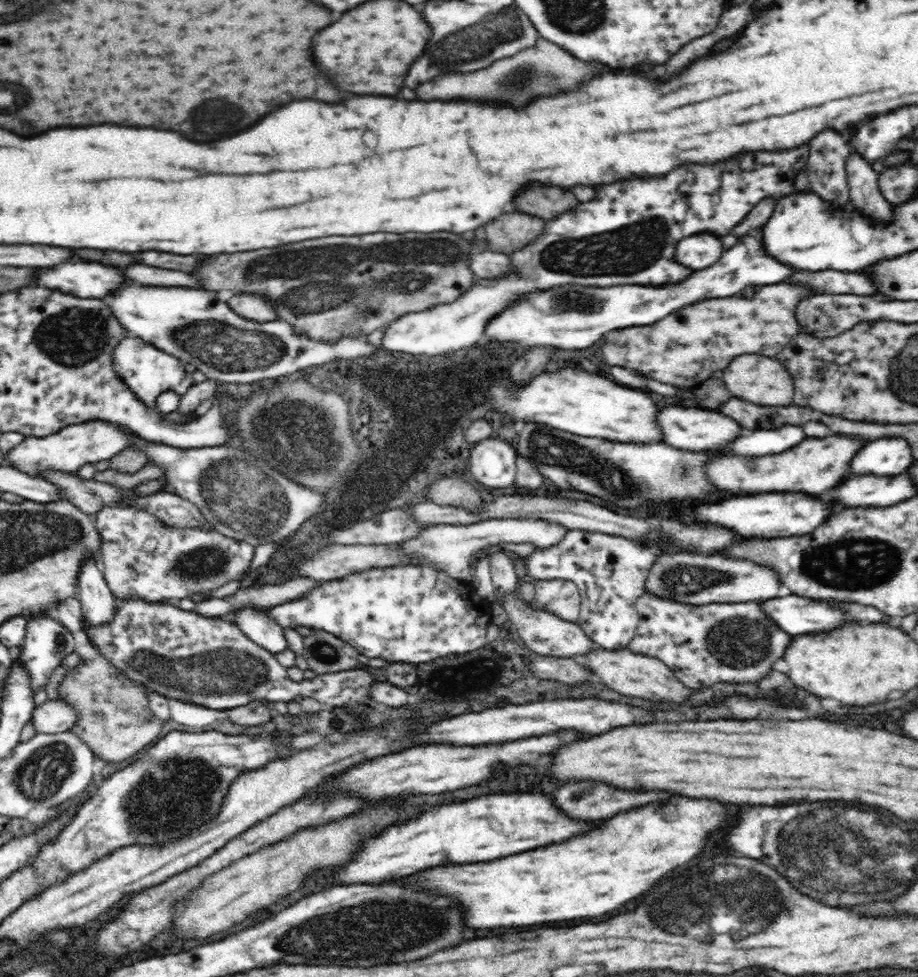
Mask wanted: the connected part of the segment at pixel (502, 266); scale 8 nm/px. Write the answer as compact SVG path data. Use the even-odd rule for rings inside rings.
M487 249L477 254L472 253L469 256L469 267L478 279L500 278L511 271L511 260L506 253Z

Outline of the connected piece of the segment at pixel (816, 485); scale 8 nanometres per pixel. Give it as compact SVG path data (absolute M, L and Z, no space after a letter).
M836 434L830 438L806 438L800 446L778 454L778 456L764 456L764 458L732 458L732 456L714 456L704 470L708 480L716 484L720 490L728 492L806 492L806 494L822 494L826 490L836 488L848 474L850 462L854 454L864 448L866 442L856 438L848 438L844 434Z

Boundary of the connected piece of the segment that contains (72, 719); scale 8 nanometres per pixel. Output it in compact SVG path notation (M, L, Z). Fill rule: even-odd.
M60 699L46 700L43 705L35 707L34 710L32 710L32 720L35 730L37 730L38 733L58 734L70 730L70 728L76 724L77 714L76 709L66 701Z

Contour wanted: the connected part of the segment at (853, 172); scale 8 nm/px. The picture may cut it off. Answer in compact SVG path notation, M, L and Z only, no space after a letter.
M852 150L852 154L848 156L846 172L848 172L849 194L850 198L854 200L854 206L862 214L866 214L878 222L890 222L894 206L888 204L882 191L878 190L879 174L872 170L872 164L866 162L864 158L860 158Z

